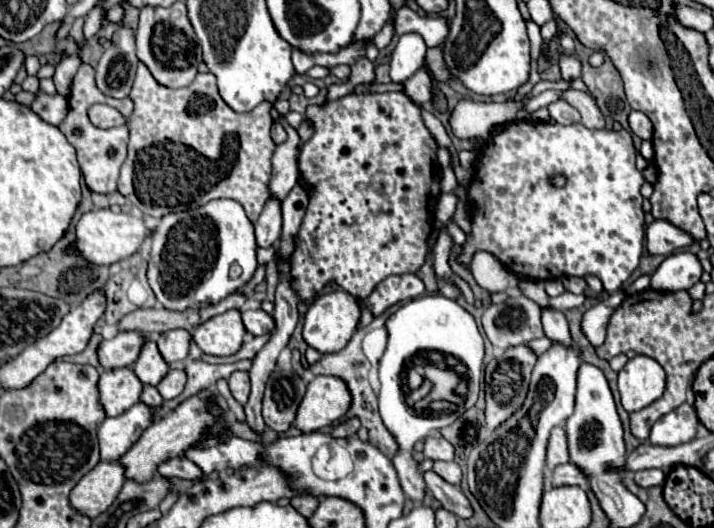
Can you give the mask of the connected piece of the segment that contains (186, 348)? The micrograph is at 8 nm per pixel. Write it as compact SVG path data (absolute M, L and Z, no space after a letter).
M168 330L158 336L158 350L166 364L182 362L190 352L190 334L186 330Z

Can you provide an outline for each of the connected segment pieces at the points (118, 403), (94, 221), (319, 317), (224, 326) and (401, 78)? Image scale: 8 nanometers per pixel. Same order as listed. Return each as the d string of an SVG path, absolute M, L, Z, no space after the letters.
M118 368L100 374L98 380L98 396L100 406L104 408L106 416L116 416L140 402L142 382L136 378L132 368Z
M102 208L102 210L90 210L90 212L82 214L82 218L76 224L74 246L84 260L88 260L96 266L102 266L102 264L110 266L122 258L132 256L144 242L146 234L148 234L148 230L146 230L142 218L138 218L134 214Z
M336 290L336 292L328 292L322 294L320 298L314 300L314 304L308 308L306 316L304 316L304 326L302 326L302 336L306 340L306 344L314 350L318 350L320 354L334 354L340 352L348 340L352 338L358 320L360 320L360 306L356 304L356 298L344 290Z
M228 310L208 322L196 326L192 340L200 346L204 354L230 356L240 350L246 328L242 324L238 310Z
M416 32L402 34L392 58L390 58L390 78L392 82L406 82L418 68L424 66L424 56L426 56L428 46L424 44L422 36Z

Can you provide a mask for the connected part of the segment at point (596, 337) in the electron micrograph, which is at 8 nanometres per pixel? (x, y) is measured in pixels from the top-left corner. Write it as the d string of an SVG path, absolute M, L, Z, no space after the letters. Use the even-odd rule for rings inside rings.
M618 290L614 294L610 294L610 298L598 302L596 306L592 306L590 310L584 312L582 322L580 322L580 330L582 334L590 340L592 346L600 346L606 338L606 324L610 314L614 312L614 308L620 306L620 302L624 300L624 292Z

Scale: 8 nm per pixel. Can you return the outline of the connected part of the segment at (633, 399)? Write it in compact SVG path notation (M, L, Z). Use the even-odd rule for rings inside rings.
M634 356L618 372L620 402L626 412L642 410L658 400L664 392L666 374L662 366L648 356Z

